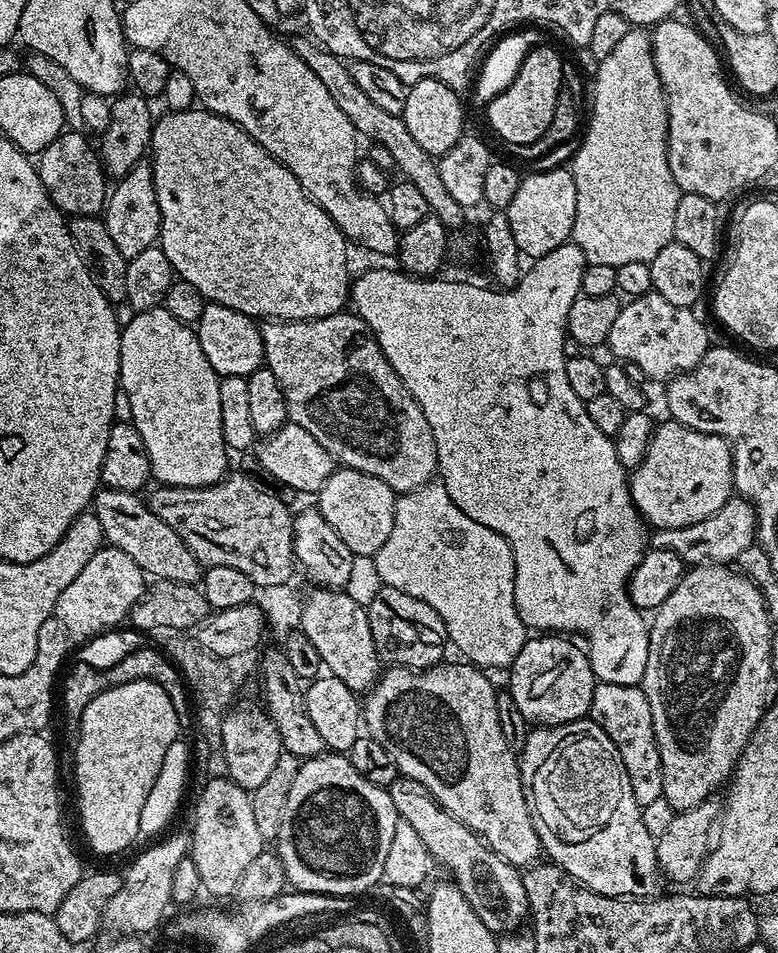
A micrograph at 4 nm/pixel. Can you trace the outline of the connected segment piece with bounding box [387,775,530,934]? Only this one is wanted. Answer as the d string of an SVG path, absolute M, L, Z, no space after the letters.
M397 776L388 788L394 802L397 817L414 826L414 831L422 837L426 850L430 850L433 861L449 872L451 883L462 890L466 902L474 906L474 914L491 932L507 934L515 932L520 924L529 919L528 899L524 889L523 875L510 862L506 862L492 848L488 847L475 832L472 832L458 818L454 818L422 786L422 782L409 780L407 776Z

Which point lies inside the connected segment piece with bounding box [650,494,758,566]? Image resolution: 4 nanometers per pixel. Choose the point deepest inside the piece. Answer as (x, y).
(719, 539)

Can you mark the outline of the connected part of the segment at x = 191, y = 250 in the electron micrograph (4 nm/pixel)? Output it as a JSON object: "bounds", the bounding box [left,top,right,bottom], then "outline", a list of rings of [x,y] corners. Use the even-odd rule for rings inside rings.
{"bounds":[150,106,350,320],"outline":[[[193,106],[184,112],[168,112],[157,119],[152,126],[152,143],[150,145],[150,163],[152,165],[152,181],[154,194],[160,211],[160,238],[158,247],[170,258],[173,273],[179,279],[190,282],[204,296],[205,301],[222,306],[230,306],[230,310],[238,310],[253,318],[275,318],[278,320],[317,320],[326,318],[335,312],[345,311],[350,300],[350,275],[348,276],[349,241],[338,230],[338,226],[304,192],[304,188],[281,164],[263,148],[257,140],[251,140],[239,124],[230,122],[225,116],[209,112],[200,106]]]}

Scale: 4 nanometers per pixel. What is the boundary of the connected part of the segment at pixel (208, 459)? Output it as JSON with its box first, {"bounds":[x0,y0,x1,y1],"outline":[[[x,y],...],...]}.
{"bounds":[120,306,230,488],"outline":[[[163,306],[151,308],[145,312],[137,312],[131,318],[133,320],[129,324],[123,325],[120,334],[120,386],[130,398],[131,423],[138,430],[138,434],[142,434],[142,442],[146,442],[146,454],[150,454],[150,466],[155,483],[169,488],[201,488],[202,486],[216,484],[219,480],[223,480],[229,471],[228,456],[230,457],[230,449],[224,444],[222,438],[222,410],[218,403],[220,377],[210,366],[210,362],[206,362],[206,354],[202,354],[202,346],[196,337],[195,327],[178,322],[178,318],[174,318],[174,314],[167,312]]]}

